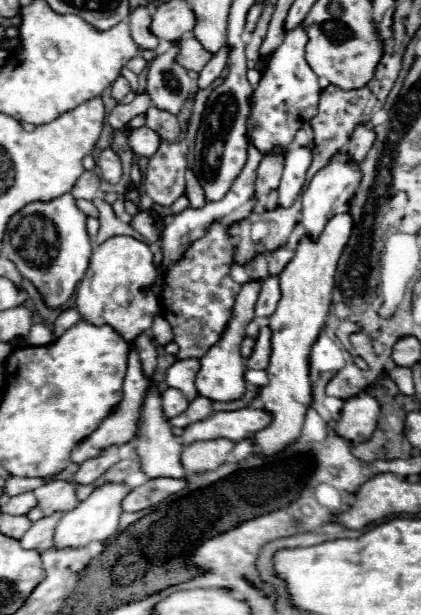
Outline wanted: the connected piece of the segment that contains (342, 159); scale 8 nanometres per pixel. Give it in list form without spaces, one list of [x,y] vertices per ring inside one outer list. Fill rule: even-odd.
[[[338,153],[338,157],[334,161],[330,161],[322,171],[318,171],[314,175],[314,179],[304,187],[304,191],[300,195],[300,201],[302,201],[300,225],[304,227],[304,235],[314,241],[324,231],[328,219],[332,219],[338,213],[344,213],[348,209],[348,201],[352,199],[352,195],[356,193],[356,189],[360,185],[362,173],[358,171],[358,167],[348,167],[346,161],[348,161],[348,155]]]

